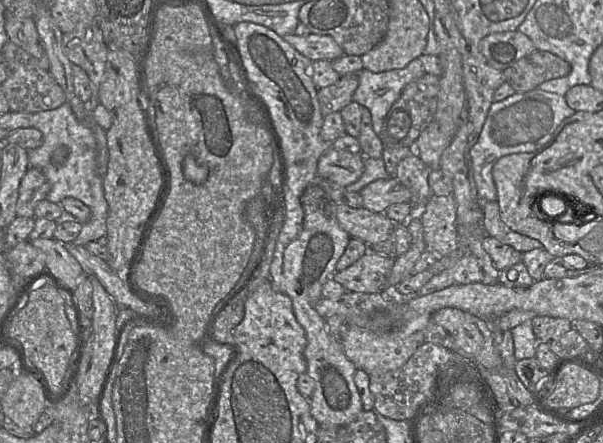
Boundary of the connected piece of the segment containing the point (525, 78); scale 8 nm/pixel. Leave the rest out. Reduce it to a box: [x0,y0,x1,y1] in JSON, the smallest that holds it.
[503,50,571,93]

